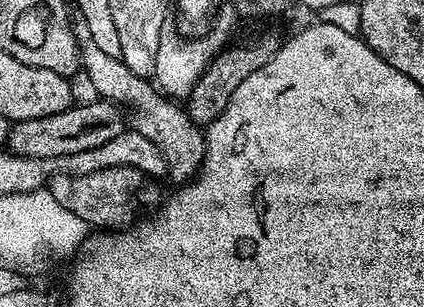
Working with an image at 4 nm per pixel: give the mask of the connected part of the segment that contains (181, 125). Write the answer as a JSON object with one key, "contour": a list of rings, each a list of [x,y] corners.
{"contour":[[[72,19],[71,25],[79,43],[81,72],[87,75],[88,82],[95,87],[94,95],[105,100],[112,100],[114,104],[120,105],[124,109],[132,108],[137,115],[143,116],[144,122],[151,124],[150,131],[153,133],[155,145],[159,147],[167,160],[169,176],[172,176],[175,182],[186,182],[192,179],[200,165],[203,164],[204,129],[200,125],[194,124],[186,111],[180,105],[178,108],[171,98],[164,95],[150,79],[133,74],[133,70],[129,70],[129,66],[125,66],[118,56],[105,54],[100,50],[93,43],[93,38],[89,35],[89,26],[85,26],[83,20]]]}

